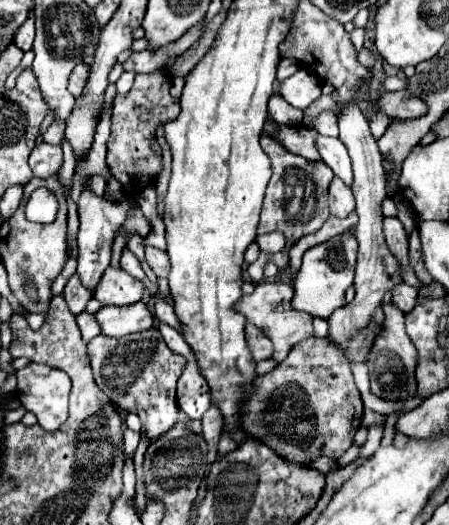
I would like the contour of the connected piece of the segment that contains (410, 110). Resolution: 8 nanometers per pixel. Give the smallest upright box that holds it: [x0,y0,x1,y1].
[378,91,428,119]

